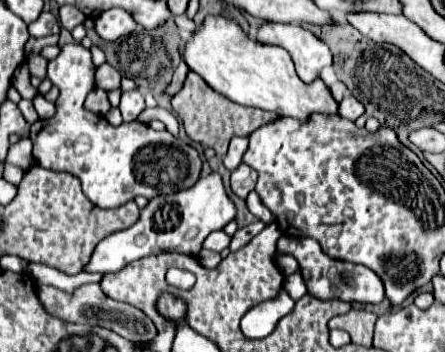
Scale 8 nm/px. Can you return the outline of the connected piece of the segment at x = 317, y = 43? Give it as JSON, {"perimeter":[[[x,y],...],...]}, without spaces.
{"perimeter":[[[265,22],[259,26],[255,38],[261,44],[279,44],[285,48],[291,54],[295,70],[303,82],[315,80],[321,68],[331,64],[331,52],[327,44],[299,24]]]}

